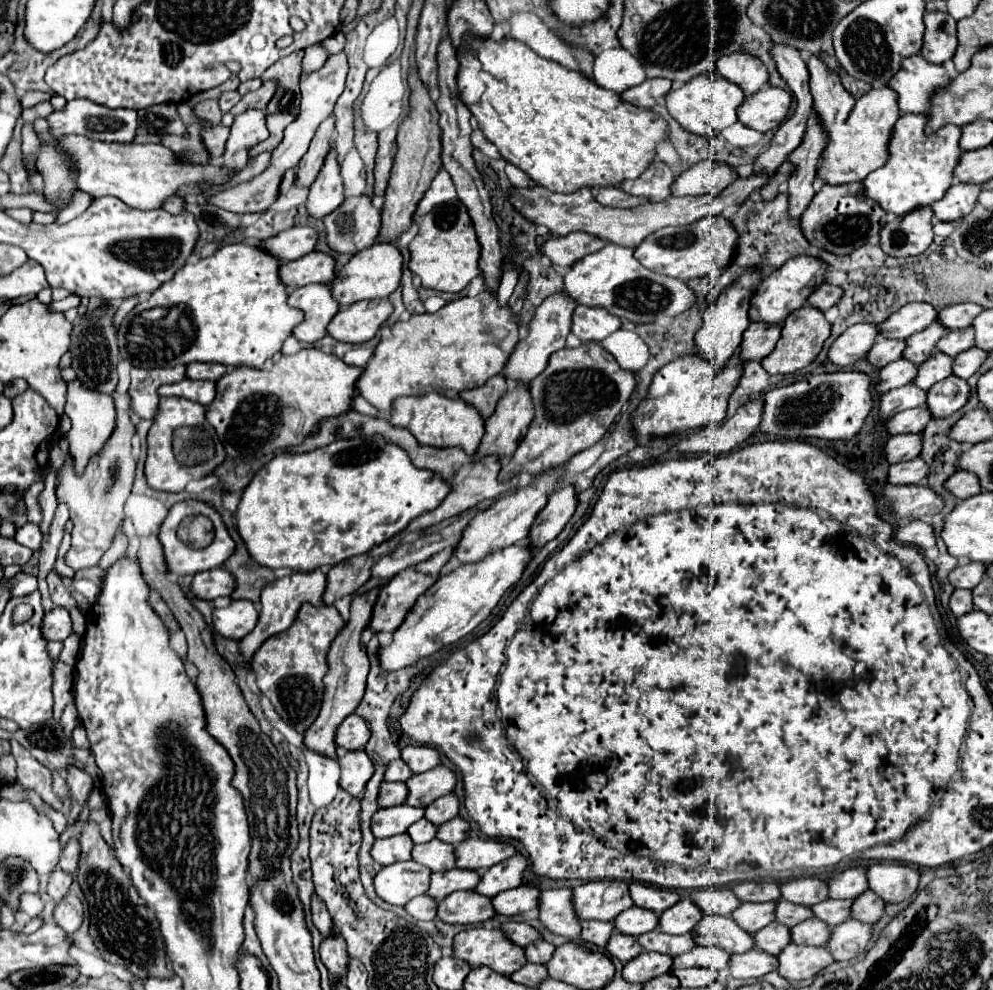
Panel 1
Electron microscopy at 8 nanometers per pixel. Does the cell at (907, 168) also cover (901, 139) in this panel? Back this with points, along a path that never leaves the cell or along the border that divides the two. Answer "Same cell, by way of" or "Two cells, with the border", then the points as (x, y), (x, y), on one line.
Same cell, by way of (898, 155)

